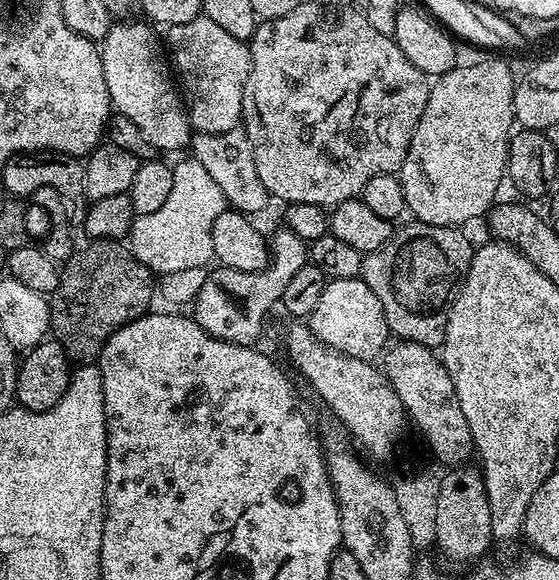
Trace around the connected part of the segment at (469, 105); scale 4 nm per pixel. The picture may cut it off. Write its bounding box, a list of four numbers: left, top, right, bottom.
[399,58,515,228]

